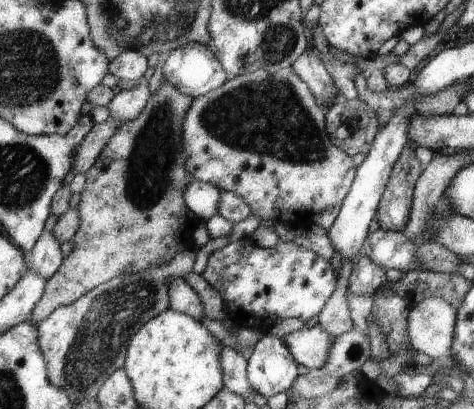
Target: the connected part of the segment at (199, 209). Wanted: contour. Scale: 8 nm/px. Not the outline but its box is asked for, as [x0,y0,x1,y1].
[184,178,222,222]

